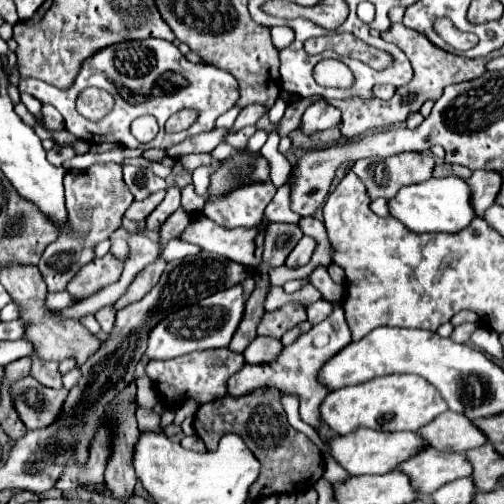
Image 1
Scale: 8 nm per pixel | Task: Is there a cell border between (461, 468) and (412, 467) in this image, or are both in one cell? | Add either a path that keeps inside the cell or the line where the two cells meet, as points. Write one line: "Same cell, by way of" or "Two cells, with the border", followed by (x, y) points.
Same cell, by way of (425, 467)

